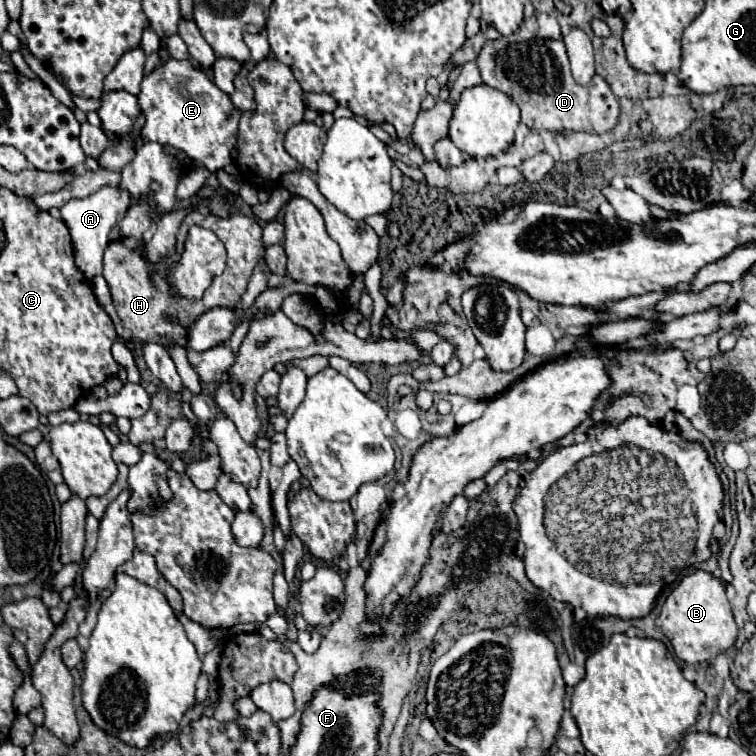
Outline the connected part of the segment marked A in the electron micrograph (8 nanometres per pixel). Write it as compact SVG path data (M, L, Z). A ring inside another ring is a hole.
M102 187L100 191L84 197L84 199L70 199L68 203L62 205L60 215L62 215L62 221L66 223L66 227L70 229L70 235L72 235L76 265L88 279L102 273L104 243L110 241L110 231L116 227L118 215L124 213L130 205L132 205L130 193L120 189L120 187Z

